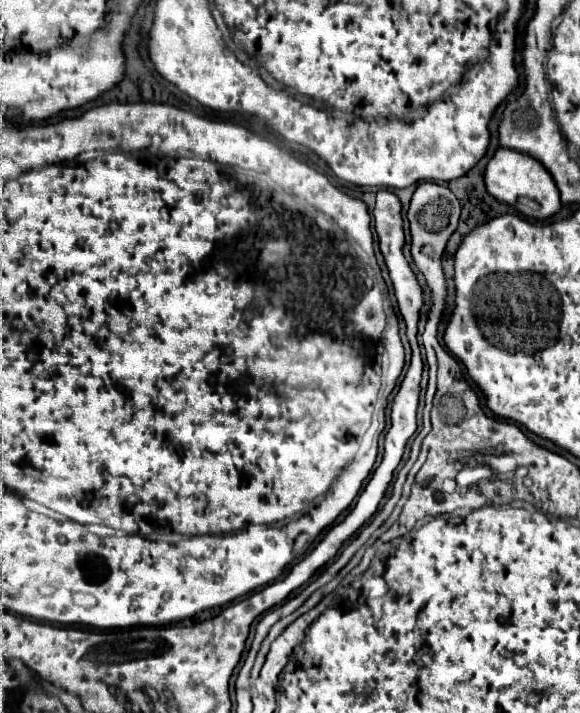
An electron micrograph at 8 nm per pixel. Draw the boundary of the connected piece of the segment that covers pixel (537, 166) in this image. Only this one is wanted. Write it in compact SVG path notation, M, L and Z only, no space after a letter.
M498 148L490 158L486 166L486 188L496 200L514 206L520 214L534 220L546 220L560 210L560 192L544 164L510 148Z

